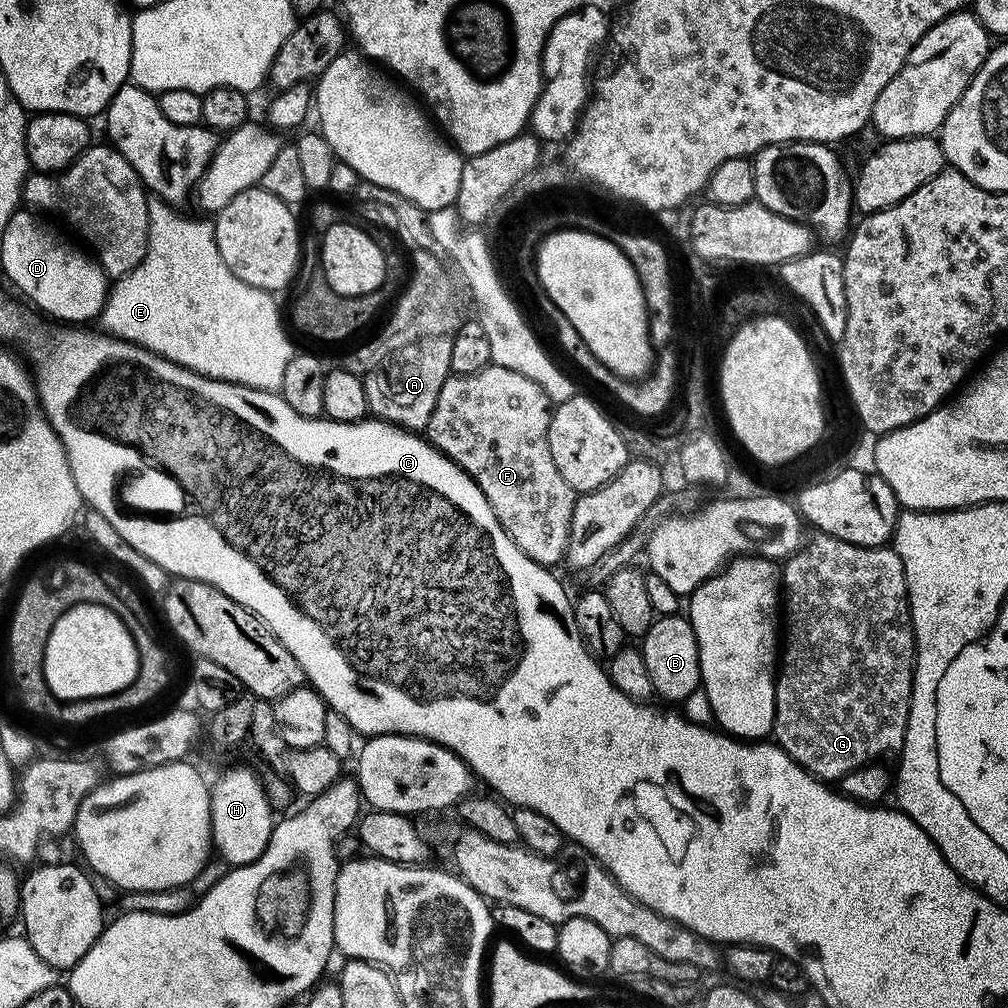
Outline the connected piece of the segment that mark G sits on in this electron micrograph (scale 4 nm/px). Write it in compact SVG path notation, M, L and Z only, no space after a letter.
M817 531L803 541L800 547L782 564L782 651L778 656L776 673L776 713L772 723L775 743L785 754L794 758L811 776L825 782L838 782L846 774L864 764L884 758L887 752L899 753L904 746L908 729L908 711L912 705L912 679L916 673L916 635L912 629L912 610L908 607L908 583L902 558L895 547L867 548Z

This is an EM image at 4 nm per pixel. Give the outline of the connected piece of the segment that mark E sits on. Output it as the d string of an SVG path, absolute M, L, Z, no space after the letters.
M149 195L148 213L150 214L150 234L148 235L148 249L146 258L128 276L121 276L111 285L108 293L108 300L104 304L104 310L98 317L98 324L101 324L103 331L110 336L117 336L119 340L129 340L131 344L142 346L150 350L156 356L164 356L170 362L180 364L191 372L197 372L203 376L209 376L215 380L225 380L231 384L244 384L248 388L260 388L264 392L276 392L282 386L282 376L286 374L286 366L294 355L294 347L288 341L284 333L284 324L280 321L280 312L276 309L277 297L270 292L264 292L261 288L252 288L246 282L234 278L230 274L230 266L222 262L222 254L218 254L218 242L216 241L216 230L211 223L204 220L191 220L183 216L180 210L173 205L167 204L160 196Z

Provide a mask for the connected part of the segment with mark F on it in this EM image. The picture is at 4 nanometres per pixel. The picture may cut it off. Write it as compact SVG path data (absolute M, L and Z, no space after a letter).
M497 364L478 370L474 374L449 375L448 381L438 390L438 402L434 402L432 415L428 417L427 439L443 456L449 456L486 494L498 522L510 534L510 538L534 562L556 566L565 559L570 538L570 518L574 514L577 493L558 474L554 458L550 454L548 431L554 405L548 395L526 374L503 368Z

